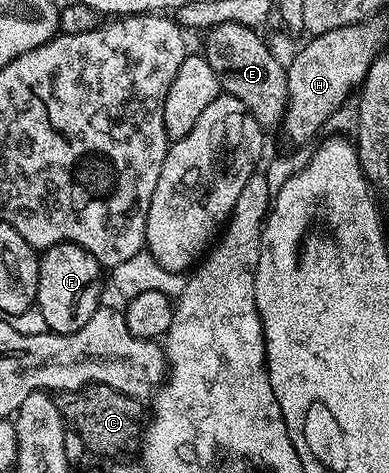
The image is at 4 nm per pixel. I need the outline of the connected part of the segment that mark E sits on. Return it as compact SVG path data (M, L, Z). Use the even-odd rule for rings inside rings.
M234 23L218 25L207 32L205 39L208 40L204 43L202 54L207 59L210 69L214 69L221 88L238 101L242 101L248 111L252 112L252 116L259 121L261 127L279 128L284 121L284 112L288 109L288 73L285 64L283 62L280 64L276 60L275 53L264 44L264 39L260 35L263 34L259 30Z

